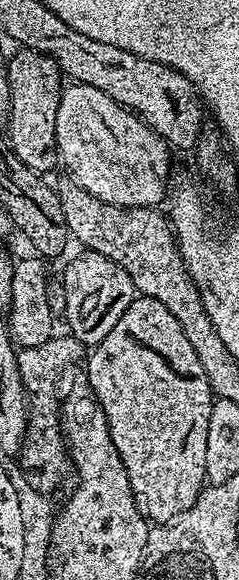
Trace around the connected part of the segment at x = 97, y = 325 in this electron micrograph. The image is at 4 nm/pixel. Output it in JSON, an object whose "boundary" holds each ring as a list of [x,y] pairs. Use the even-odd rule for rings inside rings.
{"boundary":[[[84,250],[73,258],[63,271],[63,311],[68,332],[79,343],[88,348],[96,347],[121,321],[121,317],[129,309],[129,305],[137,298],[137,292],[129,273],[117,265],[117,261],[109,261],[96,251]]]}

